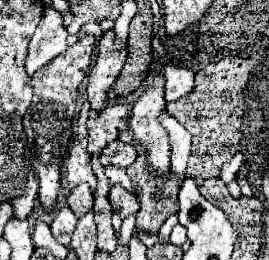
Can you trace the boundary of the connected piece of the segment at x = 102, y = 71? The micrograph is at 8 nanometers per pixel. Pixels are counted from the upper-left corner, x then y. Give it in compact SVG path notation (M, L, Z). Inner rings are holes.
M113 29L105 31L99 41L97 61L89 73L89 85L87 85L87 97L95 113L101 113L105 109L107 91L119 77L125 59L127 51L115 47L115 31Z

